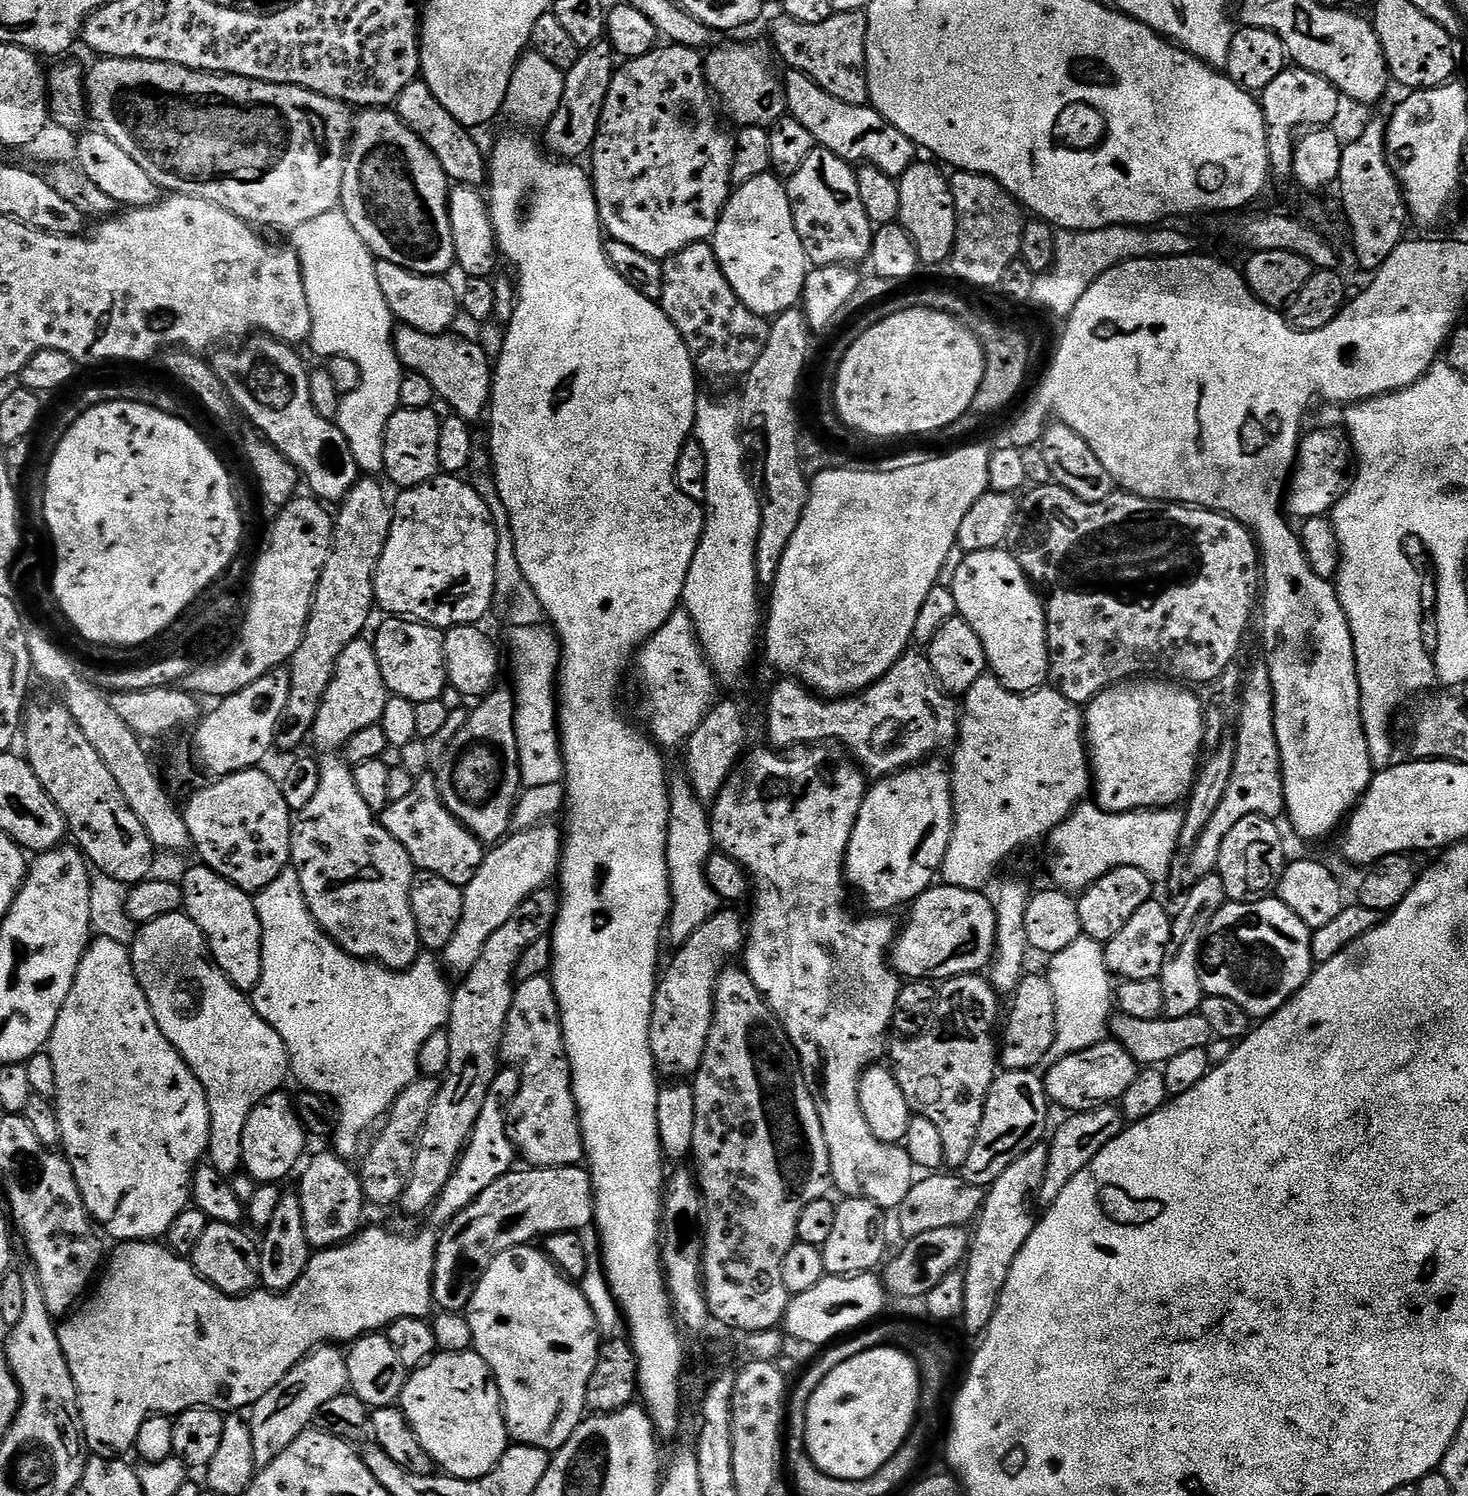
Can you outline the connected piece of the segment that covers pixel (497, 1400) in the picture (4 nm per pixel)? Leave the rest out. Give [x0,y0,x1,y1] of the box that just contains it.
[398,1350,510,1480]

